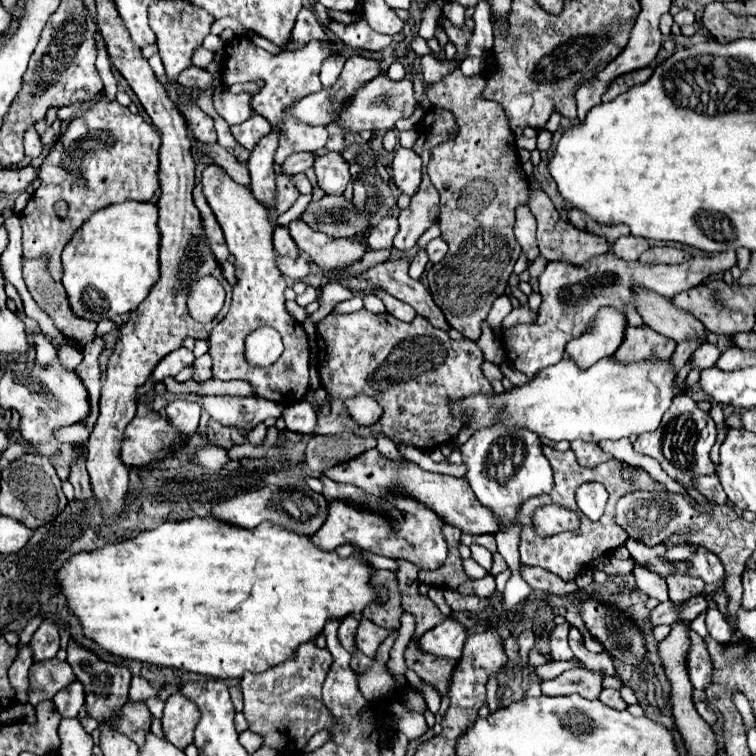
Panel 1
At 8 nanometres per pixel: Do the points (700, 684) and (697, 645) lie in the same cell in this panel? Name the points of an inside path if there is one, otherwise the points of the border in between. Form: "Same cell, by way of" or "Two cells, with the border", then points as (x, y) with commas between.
Same cell, by way of (701, 674)

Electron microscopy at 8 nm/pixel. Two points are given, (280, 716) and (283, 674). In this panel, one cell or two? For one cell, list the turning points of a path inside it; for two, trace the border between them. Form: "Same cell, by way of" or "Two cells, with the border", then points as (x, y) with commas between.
Same cell, by way of (275, 695)

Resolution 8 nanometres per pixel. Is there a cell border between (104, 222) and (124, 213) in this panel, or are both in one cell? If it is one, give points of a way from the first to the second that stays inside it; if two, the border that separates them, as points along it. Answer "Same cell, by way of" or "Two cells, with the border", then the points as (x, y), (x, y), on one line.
Same cell, by way of (113, 214)

